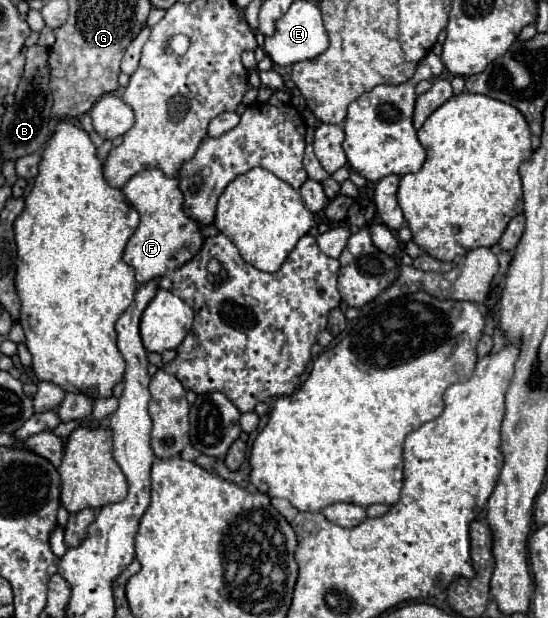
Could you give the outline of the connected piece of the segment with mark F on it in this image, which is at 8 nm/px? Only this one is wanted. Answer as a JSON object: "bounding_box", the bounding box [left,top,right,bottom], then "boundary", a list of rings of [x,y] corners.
{"bounding_box":[123,170,203,284],"boundary":[[[143,170],[123,186],[123,194],[129,204],[141,214],[141,222],[123,252],[123,260],[125,264],[135,268],[139,284],[163,276],[167,270],[183,266],[187,260],[191,260],[191,256],[195,256],[195,252],[199,252],[203,236],[199,232],[199,226],[189,216],[185,216],[181,208],[183,194],[175,178],[167,178],[159,170]]]}

